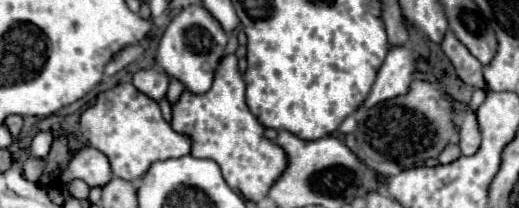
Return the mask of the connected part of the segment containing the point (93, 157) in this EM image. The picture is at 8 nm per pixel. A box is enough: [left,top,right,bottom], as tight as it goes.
[62,148,114,188]

